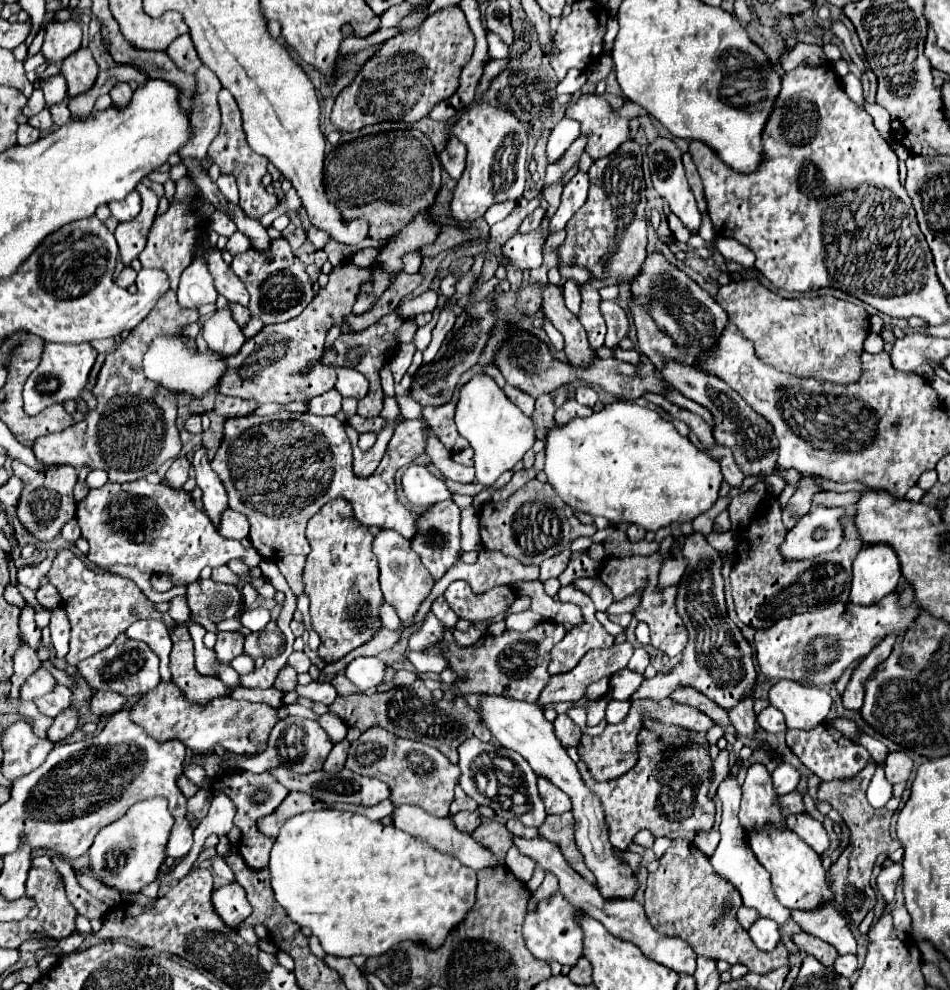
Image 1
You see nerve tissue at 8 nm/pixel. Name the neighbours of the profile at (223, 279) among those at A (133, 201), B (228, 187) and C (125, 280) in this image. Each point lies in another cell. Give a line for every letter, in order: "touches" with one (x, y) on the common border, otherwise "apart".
A: apart
B: apart
C: apart

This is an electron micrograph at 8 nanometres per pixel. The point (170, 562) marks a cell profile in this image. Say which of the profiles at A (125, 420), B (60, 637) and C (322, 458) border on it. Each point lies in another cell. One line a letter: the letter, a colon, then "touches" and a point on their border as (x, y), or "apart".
A: touches (127, 481)
B: apart
C: touches (257, 551)

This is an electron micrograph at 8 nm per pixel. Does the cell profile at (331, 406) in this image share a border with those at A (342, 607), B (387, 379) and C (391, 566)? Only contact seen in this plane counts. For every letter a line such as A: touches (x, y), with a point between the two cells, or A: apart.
A: apart
B: apart
C: apart

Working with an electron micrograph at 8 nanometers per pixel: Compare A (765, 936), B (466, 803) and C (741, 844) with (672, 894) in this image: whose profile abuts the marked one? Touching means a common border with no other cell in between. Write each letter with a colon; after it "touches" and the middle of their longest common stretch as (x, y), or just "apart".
A: touches (758, 947)
B: apart
C: touches (724, 880)

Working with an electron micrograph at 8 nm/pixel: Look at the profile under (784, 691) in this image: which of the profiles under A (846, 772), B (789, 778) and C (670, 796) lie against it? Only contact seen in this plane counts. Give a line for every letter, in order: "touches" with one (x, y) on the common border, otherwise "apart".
A: touches (806, 729)
B: apart
C: apart

